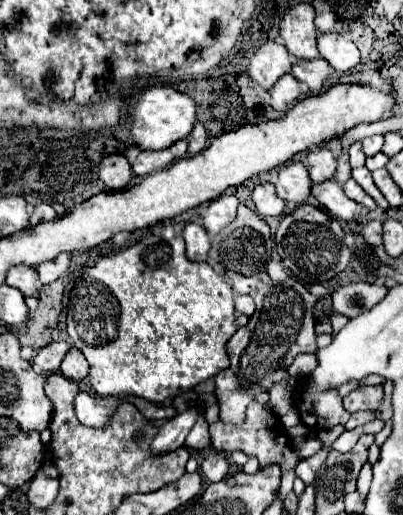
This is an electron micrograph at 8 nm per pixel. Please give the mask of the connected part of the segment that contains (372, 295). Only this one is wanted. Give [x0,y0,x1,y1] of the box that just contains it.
[331,282,387,318]

